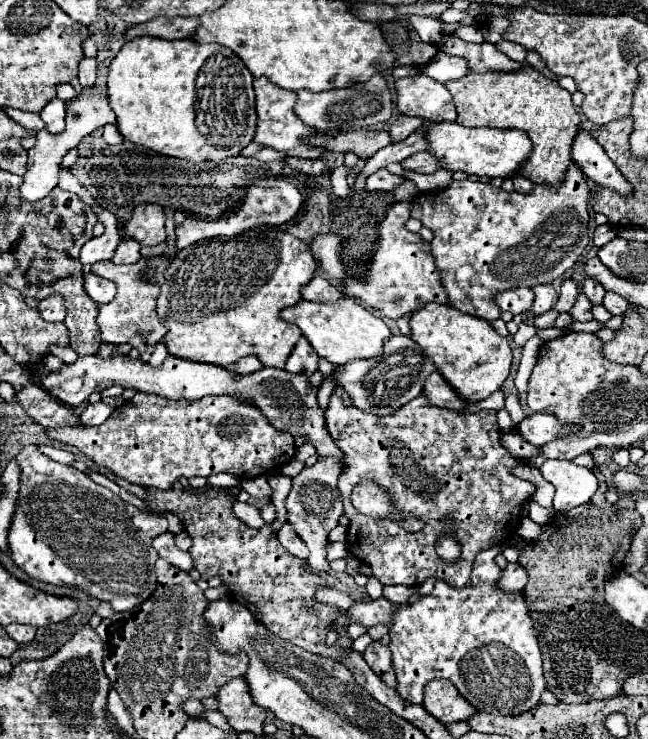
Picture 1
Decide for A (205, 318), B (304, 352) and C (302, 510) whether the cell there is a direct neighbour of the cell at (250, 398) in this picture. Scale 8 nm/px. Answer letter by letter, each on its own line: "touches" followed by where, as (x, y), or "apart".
A: touches (197, 361)
B: touches (296, 373)
C: touches (334, 458)

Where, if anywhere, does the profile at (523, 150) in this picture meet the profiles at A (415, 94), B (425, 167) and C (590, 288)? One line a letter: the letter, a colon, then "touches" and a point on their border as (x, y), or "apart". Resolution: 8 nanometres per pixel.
A: touches (445, 121)
B: touches (435, 157)
C: apart

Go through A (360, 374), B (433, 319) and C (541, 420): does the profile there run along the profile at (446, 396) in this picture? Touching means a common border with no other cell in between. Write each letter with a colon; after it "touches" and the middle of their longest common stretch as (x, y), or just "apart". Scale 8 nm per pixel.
A: touches (425, 379)
B: touches (451, 386)
C: apart

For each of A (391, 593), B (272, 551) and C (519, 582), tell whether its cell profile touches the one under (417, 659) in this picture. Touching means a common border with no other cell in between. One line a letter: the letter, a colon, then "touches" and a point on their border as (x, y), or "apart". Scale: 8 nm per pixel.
A: touches (394, 601)
B: touches (347, 617)
C: touches (504, 589)

